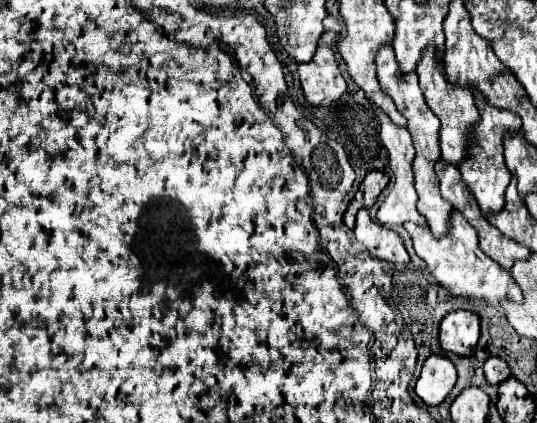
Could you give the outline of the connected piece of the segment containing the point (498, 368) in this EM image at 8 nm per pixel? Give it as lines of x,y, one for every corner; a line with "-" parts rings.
489,357
485,361
485,379
489,381
489,385
499,385
507,377
511,377
511,369
507,367
507,363
503,359

